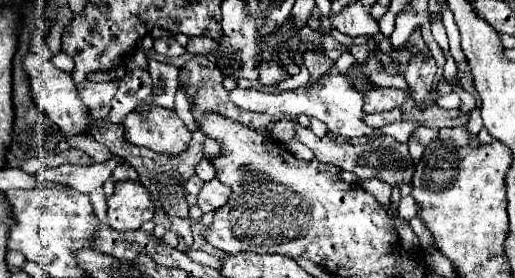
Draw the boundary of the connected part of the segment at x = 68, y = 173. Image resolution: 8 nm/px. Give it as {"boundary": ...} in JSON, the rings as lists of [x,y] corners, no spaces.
{"boundary":[[[114,157],[110,161],[104,163],[94,163],[90,167],[78,167],[78,165],[60,165],[54,169],[44,169],[40,173],[36,173],[38,179],[42,181],[52,181],[52,183],[60,183],[64,187],[72,187],[76,191],[88,193],[90,201],[94,205],[96,217],[106,223],[106,195],[102,189],[102,183],[112,175],[112,169],[116,165],[120,165],[122,159]]]}

